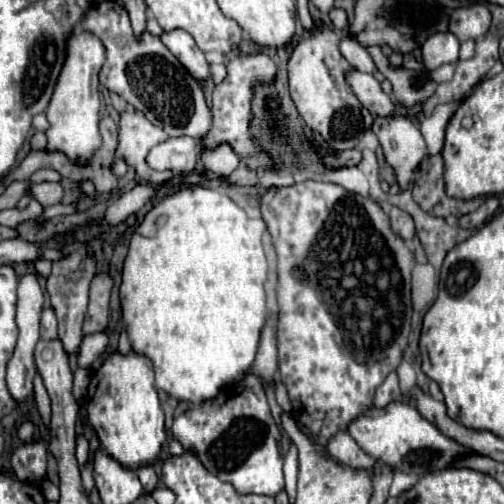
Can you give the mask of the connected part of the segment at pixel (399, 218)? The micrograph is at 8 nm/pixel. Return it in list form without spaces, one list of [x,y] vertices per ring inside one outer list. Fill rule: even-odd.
[[[391,207],[389,211],[389,219],[391,219],[391,229],[401,237],[401,239],[411,239],[415,235],[415,225],[411,215],[407,215],[405,211]]]

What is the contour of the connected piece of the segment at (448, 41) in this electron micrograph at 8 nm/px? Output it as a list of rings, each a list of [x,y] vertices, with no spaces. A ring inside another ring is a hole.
[[[435,33],[425,41],[425,45],[421,47],[421,53],[423,53],[425,67],[433,71],[443,63],[457,61],[459,39],[455,39],[455,35],[451,33]]]

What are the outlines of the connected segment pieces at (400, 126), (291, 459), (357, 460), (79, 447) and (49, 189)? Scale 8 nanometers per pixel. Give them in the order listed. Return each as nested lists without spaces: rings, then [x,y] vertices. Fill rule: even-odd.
[[[377,117],[371,131],[379,137],[385,159],[395,169],[401,191],[405,191],[425,155],[421,131],[407,117]]]
[[[293,443],[289,445],[289,451],[285,455],[285,491],[293,503],[295,499],[295,489],[297,489],[297,449],[293,447]]]
[[[337,431],[329,443],[327,443],[327,449],[329,449],[329,455],[349,467],[355,467],[355,469],[369,469],[373,471],[373,465],[375,461],[351,439],[351,435],[347,431]]]
[[[78,435],[76,438],[75,457],[77,459],[80,470],[84,469],[85,463],[89,459],[89,443],[83,435]]]
[[[43,181],[43,183],[35,183],[31,187],[31,197],[39,199],[39,203],[43,207],[51,207],[51,205],[57,205],[63,201],[63,187],[61,183],[51,183],[51,181]]]

